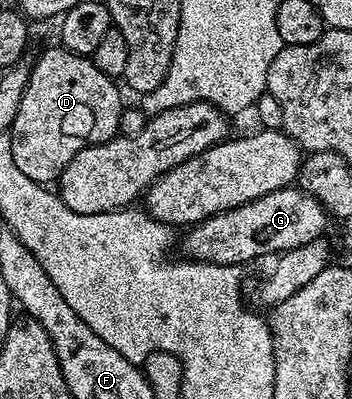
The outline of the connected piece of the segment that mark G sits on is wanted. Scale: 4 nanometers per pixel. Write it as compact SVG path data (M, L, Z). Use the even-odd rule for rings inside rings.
M295 185L283 186L266 196L258 196L258 200L197 222L185 233L188 235L184 238L183 257L193 262L243 267L244 262L267 254L279 256L290 248L302 248L302 244L310 244L310 240L325 237L328 222L328 211L314 196Z

